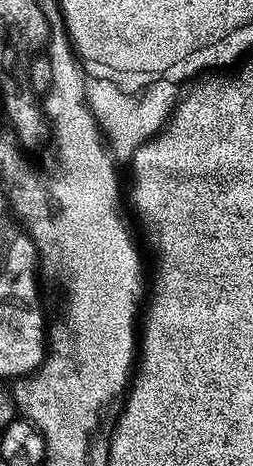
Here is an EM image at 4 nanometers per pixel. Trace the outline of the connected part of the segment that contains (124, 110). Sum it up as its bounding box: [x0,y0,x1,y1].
[85,76,178,164]

